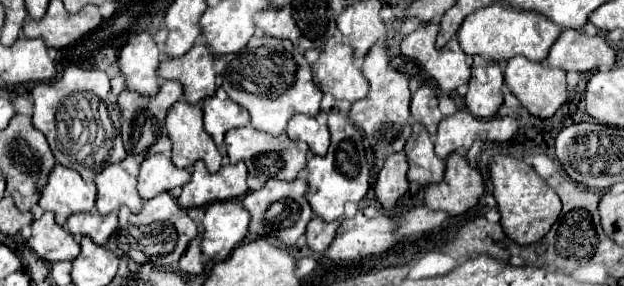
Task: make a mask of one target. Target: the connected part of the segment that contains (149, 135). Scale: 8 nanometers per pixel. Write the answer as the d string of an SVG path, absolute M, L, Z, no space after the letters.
M165 81L159 89L159 93L155 97L141 97L133 91L123 91L119 95L119 109L123 115L121 121L121 137L123 137L123 145L125 151L129 155L153 155L153 153L169 153L171 151L171 143L165 131L165 117L169 107L179 101L183 95L183 87L177 81Z

